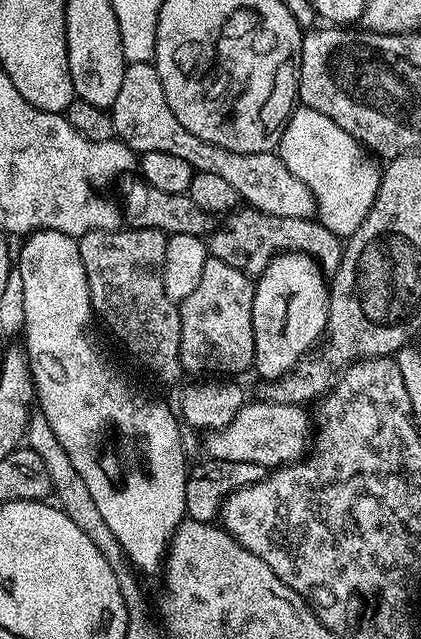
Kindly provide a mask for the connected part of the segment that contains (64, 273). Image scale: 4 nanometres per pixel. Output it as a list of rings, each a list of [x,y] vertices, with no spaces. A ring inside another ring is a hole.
[[[42,230],[41,232],[33,232],[23,241],[21,246],[21,256],[18,261],[18,281],[22,284],[22,294],[24,295],[25,300],[25,322],[22,329],[22,337],[24,336],[26,342],[24,342],[26,351],[28,354],[28,365],[32,370],[32,380],[36,383],[36,404],[38,405],[38,412],[44,416],[46,422],[50,426],[50,429],[53,430],[55,437],[58,442],[62,444],[62,448],[66,450],[66,454],[69,455],[70,462],[73,463],[74,469],[78,472],[79,477],[82,478],[82,481],[86,482],[87,490],[90,490],[90,495],[94,498],[94,503],[98,506],[98,511],[102,514],[102,518],[106,520],[106,526],[110,528],[114,538],[118,540],[121,544],[121,550],[123,550],[124,555],[127,559],[128,564],[132,566],[137,573],[143,574],[142,572],[156,572],[159,573],[163,569],[165,559],[168,554],[168,546],[172,542],[172,535],[178,530],[178,526],[184,523],[186,519],[186,482],[188,481],[188,474],[190,471],[190,462],[189,457],[185,455],[184,448],[182,444],[182,438],[179,437],[179,428],[181,426],[181,421],[178,419],[177,413],[167,408],[160,400],[151,400],[148,396],[143,396],[126,377],[120,373],[120,368],[115,364],[114,361],[108,360],[108,356],[103,352],[102,349],[96,345],[96,340],[92,337],[92,320],[94,321],[94,313],[92,311],[92,303],[90,302],[90,286],[86,282],[86,266],[82,266],[82,254],[80,253],[80,241],[77,237],[67,236],[62,234],[58,230]]]

